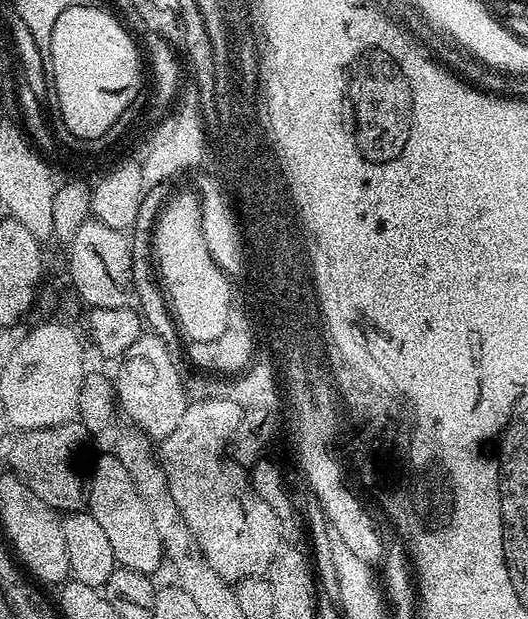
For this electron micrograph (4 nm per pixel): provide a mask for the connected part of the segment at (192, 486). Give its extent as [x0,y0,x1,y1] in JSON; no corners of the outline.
[161,399,281,585]

